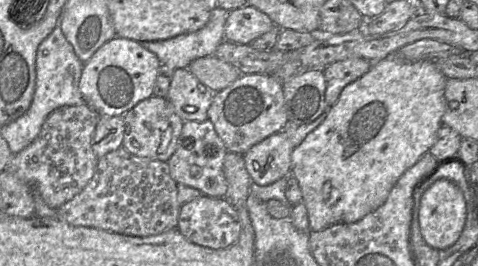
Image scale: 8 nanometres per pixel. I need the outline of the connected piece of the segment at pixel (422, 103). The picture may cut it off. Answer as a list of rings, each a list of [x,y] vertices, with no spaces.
[[[391,55],[373,63],[366,74],[342,90],[337,102],[331,107],[328,107],[329,111],[326,119],[315,130],[310,132],[291,153],[291,174],[297,179],[301,188],[303,195],[302,202],[305,204],[308,212],[309,228],[311,231],[321,231],[336,223],[357,222],[385,203],[399,177],[413,166],[421,156],[429,152],[429,149],[436,142],[438,130],[443,125],[442,116],[446,109],[444,92],[447,80],[448,78],[433,61],[422,60],[408,62],[402,60],[397,55]]]

